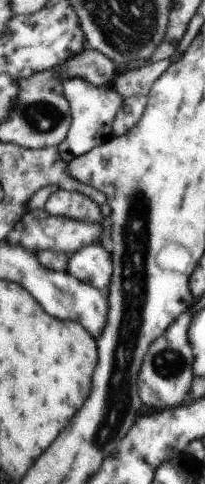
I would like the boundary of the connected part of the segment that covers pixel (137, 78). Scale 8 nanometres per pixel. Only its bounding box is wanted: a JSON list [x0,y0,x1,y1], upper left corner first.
[115,59,171,98]

